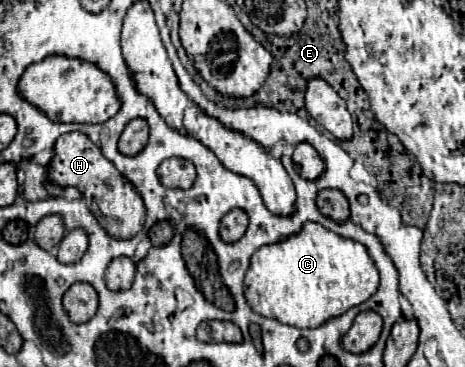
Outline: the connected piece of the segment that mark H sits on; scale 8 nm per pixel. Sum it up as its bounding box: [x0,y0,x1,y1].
[47,132,145,240]

